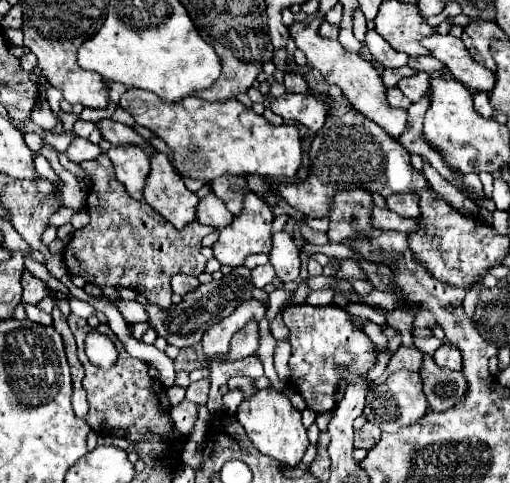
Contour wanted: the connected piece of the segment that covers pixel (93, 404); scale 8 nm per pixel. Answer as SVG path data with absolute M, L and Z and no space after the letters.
M70 315L68 317L70 329L76 337L78 343L78 359L86 369L84 375L84 389L88 393L88 403L90 403L90 411L86 415L86 423L96 431L96 433L110 433L110 429L114 427L122 427L128 429L128 437L132 443L136 441L166 441L166 443L180 443L182 435L174 431L172 421L170 421L170 403L166 397L166 387L160 381L150 379L148 375L148 363L134 359L126 353L124 345L120 343L120 339L110 331L108 325L100 325L100 331L106 333L108 337L112 337L120 357L116 361L116 365L110 371L98 369L94 367L88 359L86 359L84 341L88 333L94 331L87 323L86 319Z

